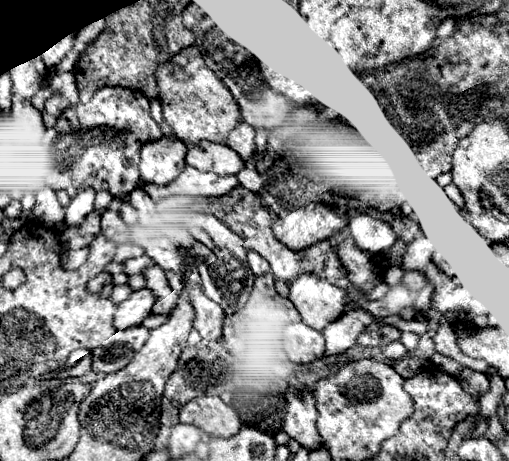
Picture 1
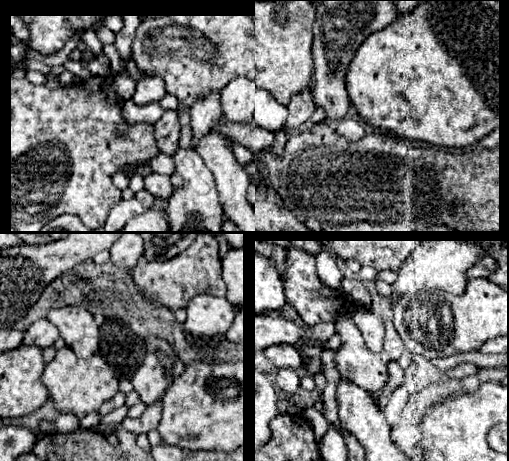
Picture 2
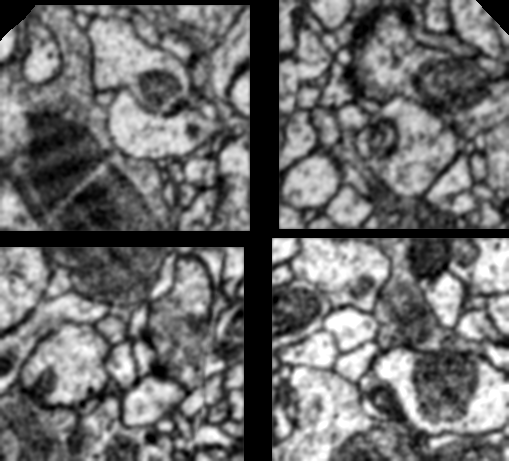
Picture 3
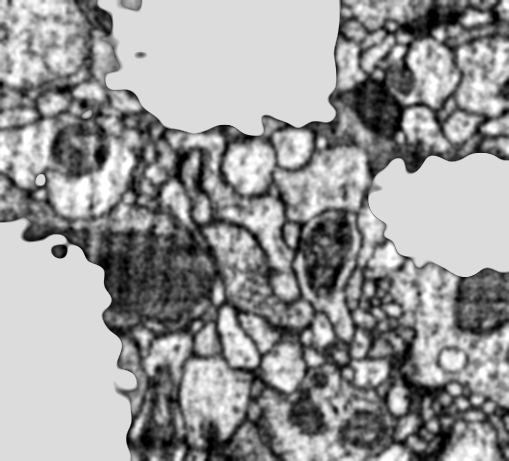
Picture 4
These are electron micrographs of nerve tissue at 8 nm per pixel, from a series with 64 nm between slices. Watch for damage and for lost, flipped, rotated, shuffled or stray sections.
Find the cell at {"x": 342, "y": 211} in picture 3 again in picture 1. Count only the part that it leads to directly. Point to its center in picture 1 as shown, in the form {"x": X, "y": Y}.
{"x": 299, "y": 343}

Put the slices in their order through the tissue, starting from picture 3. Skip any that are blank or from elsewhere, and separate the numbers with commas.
3, 4, 1, 2

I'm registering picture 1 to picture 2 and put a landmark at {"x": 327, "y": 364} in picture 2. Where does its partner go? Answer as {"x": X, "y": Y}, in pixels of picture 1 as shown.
{"x": 419, "y": 313}

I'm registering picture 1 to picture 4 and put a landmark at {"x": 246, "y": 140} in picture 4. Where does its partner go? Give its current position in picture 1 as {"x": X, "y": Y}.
{"x": 339, "y": 327}

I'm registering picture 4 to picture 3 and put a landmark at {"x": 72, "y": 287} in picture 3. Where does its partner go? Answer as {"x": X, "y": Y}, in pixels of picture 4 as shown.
{"x": 154, "y": 333}

